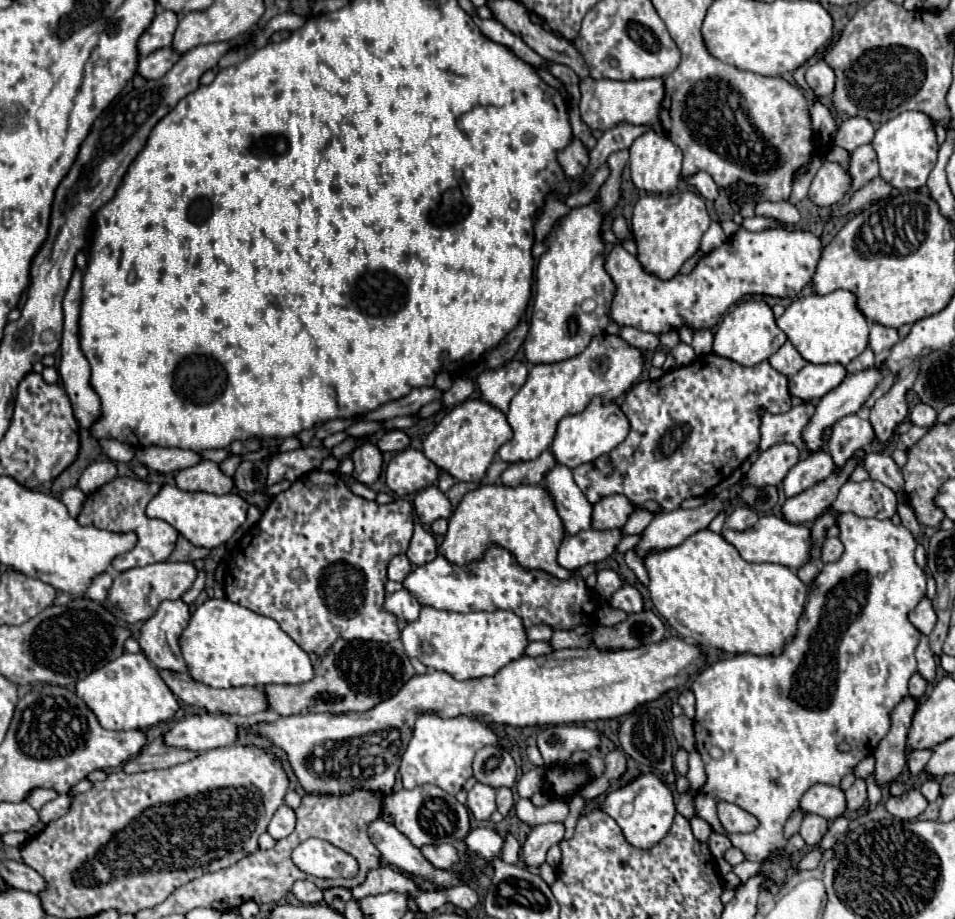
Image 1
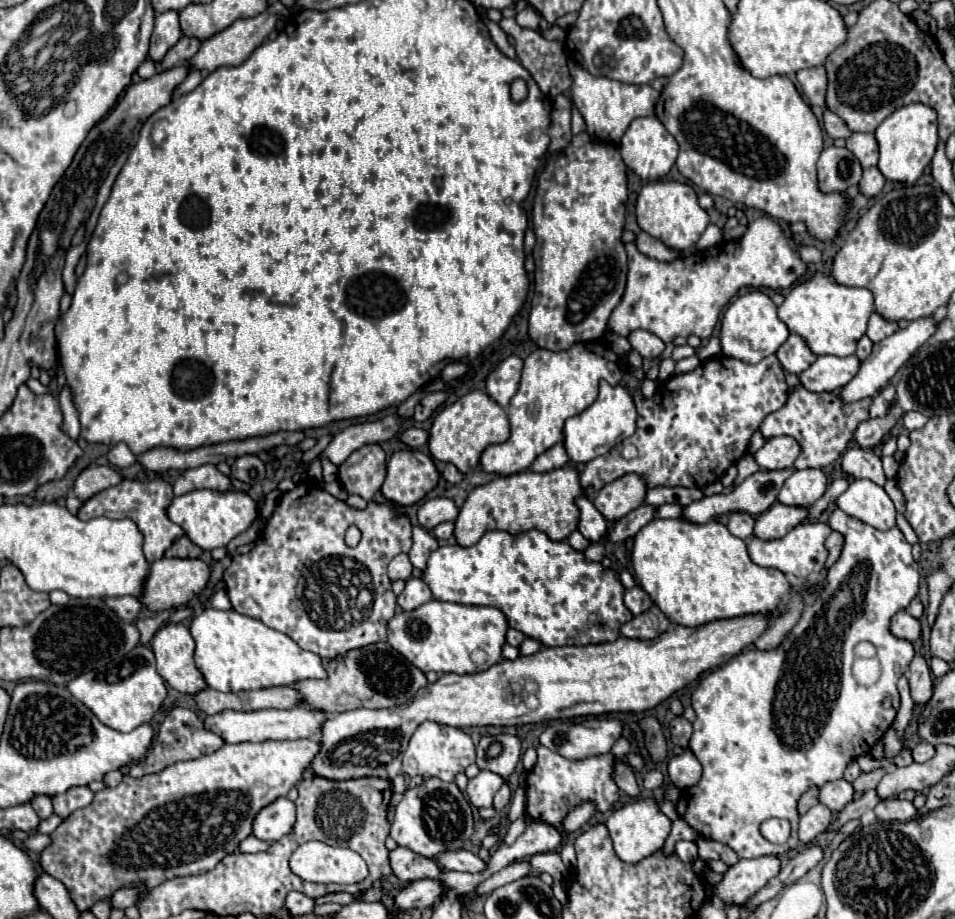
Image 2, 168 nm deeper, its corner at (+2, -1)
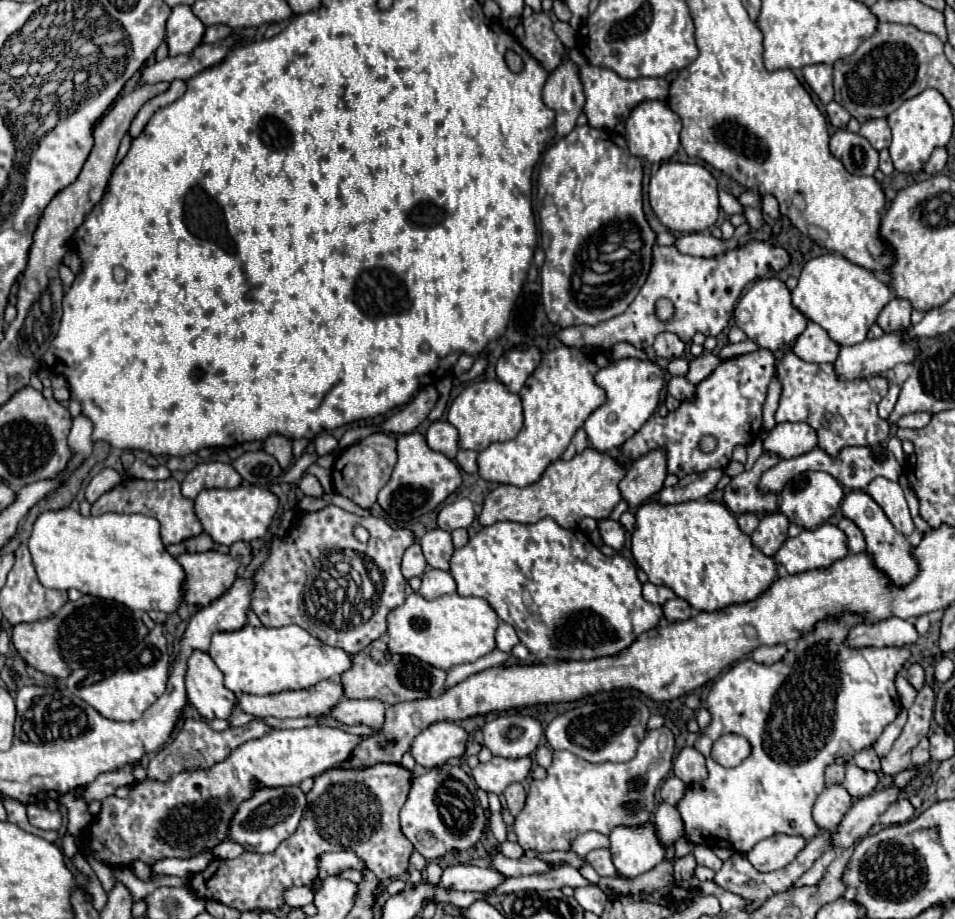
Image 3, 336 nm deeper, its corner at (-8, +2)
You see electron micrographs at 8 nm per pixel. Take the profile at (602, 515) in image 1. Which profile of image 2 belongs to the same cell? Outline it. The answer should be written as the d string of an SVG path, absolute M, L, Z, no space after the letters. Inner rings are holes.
M624 474L622 478L606 484L594 498L594 506L608 522L620 520L646 498L646 482L640 474Z

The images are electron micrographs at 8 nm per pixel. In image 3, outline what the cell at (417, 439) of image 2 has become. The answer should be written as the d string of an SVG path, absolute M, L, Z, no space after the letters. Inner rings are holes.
M434 421L426 431L428 447L454 459L458 451L458 431L448 421Z

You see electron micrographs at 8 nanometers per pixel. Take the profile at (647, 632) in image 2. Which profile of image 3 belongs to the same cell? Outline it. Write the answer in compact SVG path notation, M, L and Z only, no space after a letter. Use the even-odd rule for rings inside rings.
M676 597L676 599L670 599L670 601L666 601L666 603L662 605L662 615L664 615L664 619L670 621L670 623L682 621L682 619L692 617L692 607L690 607L686 601L682 601L682 599Z

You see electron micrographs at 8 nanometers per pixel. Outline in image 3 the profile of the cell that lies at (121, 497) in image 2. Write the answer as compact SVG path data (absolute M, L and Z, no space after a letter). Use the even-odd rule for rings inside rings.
M170 477L166 481L142 481L142 479L128 479L124 485L116 485L108 493L104 493L94 505L92 515L102 515L108 511L114 513L144 513L150 517L156 517L160 521L160 537L164 545L180 543L184 539L196 537L202 533L202 525L194 515L194 503L186 499L180 491L180 483Z

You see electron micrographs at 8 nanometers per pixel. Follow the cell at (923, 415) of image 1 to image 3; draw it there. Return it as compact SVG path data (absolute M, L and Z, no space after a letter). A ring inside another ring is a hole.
M912 413L912 415L904 415L898 421L898 427L910 427L910 429L920 429L926 427L930 423L932 415L930 413Z

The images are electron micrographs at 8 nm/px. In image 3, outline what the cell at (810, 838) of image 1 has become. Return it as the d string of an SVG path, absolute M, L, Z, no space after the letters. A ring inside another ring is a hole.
M842 785L824 789L814 805L814 821L820 829L834 829L842 821L842 815L852 807L852 797Z

